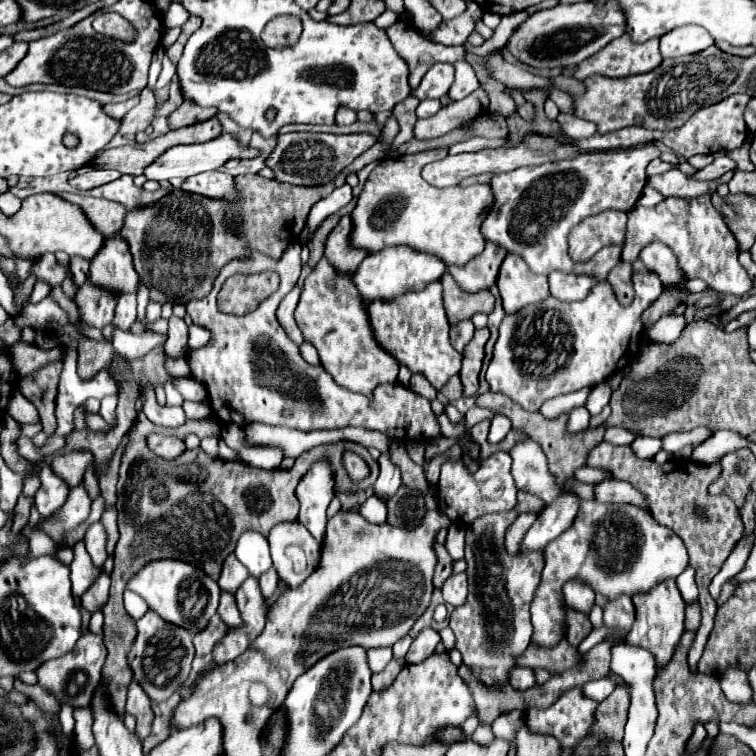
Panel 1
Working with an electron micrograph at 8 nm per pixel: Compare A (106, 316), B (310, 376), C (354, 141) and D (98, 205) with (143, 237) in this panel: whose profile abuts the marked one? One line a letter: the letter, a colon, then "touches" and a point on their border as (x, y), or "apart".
A: apart
B: touches (233, 259)
C: touches (335, 175)
D: touches (123, 223)

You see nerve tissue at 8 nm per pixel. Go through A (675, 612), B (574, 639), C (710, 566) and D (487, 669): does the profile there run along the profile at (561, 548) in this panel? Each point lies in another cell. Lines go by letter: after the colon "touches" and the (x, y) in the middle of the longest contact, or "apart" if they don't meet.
A: touches (653, 586)
B: touches (565, 621)
C: touches (673, 532)
D: touches (535, 593)

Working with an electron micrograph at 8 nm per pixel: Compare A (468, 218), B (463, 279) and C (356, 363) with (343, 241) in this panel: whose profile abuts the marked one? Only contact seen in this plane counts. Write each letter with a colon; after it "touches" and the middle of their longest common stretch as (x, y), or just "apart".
A: touches (350, 238)
B: apart
C: touches (335, 268)

